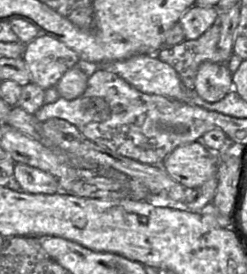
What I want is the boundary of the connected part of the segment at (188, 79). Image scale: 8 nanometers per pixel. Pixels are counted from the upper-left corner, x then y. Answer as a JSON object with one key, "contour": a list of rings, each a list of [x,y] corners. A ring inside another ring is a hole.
{"contour":[[[212,25],[199,38],[184,40],[170,46],[163,46],[155,55],[170,65],[178,74],[184,86],[194,91],[197,70],[203,62],[222,63],[219,48],[220,26]]]}

